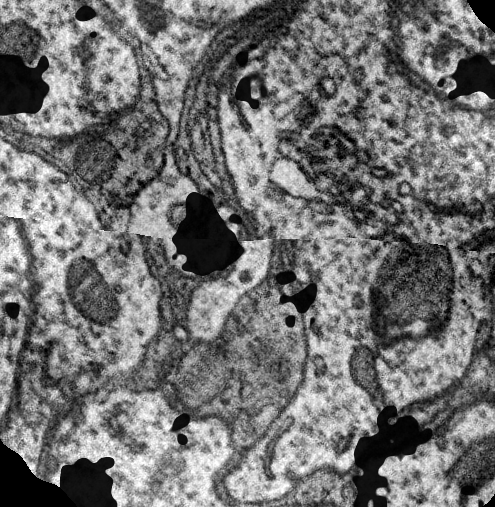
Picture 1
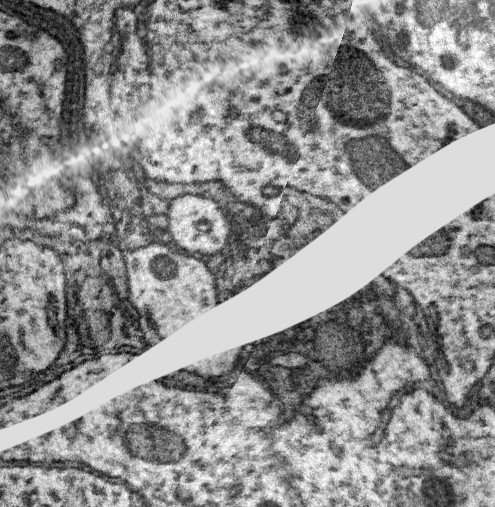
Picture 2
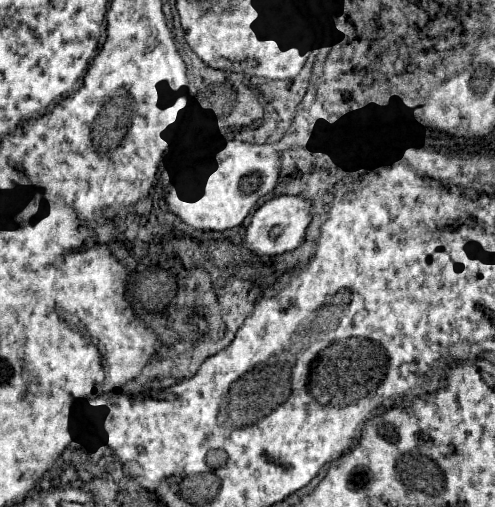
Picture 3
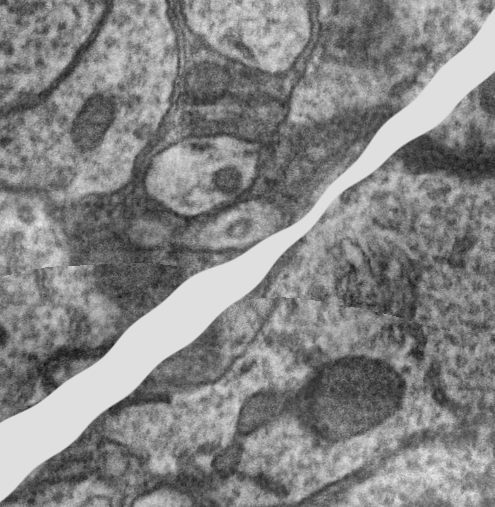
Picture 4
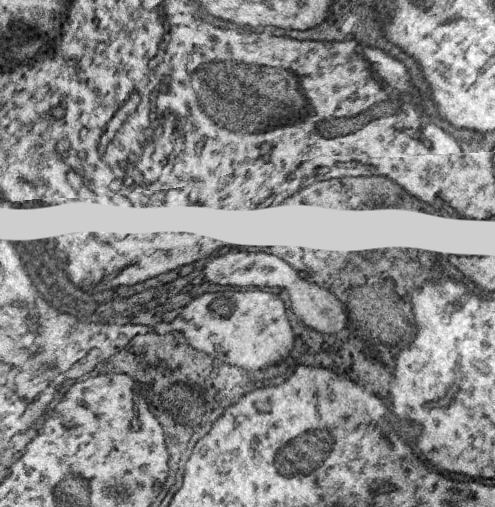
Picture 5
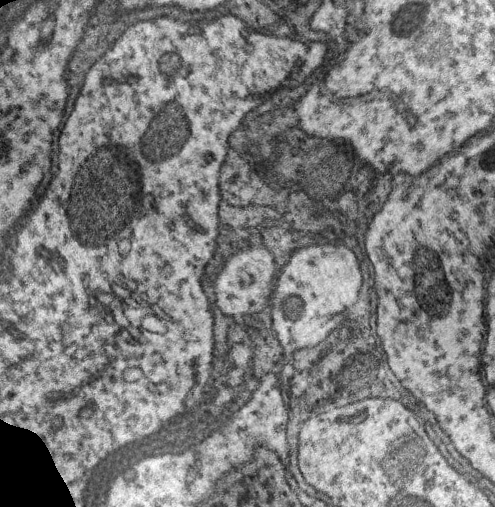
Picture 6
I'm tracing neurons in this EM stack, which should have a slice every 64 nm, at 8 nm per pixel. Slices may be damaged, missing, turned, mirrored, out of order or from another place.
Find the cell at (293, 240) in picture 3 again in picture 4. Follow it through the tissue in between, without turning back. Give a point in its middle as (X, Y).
(249, 222)

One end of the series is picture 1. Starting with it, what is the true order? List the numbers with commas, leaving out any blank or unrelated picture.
1, 5, 4, 6, 2, 3

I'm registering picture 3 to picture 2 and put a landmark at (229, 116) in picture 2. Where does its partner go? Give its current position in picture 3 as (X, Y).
(366, 276)

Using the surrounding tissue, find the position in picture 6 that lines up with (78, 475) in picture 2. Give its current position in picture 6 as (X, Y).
(490, 359)

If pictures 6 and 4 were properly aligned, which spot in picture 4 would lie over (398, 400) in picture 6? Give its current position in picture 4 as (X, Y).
(188, 30)

